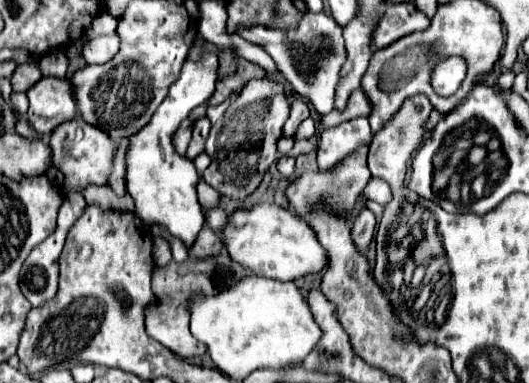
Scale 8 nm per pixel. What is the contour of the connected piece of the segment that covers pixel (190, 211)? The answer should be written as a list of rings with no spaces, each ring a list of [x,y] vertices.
[[[197,37],[195,43],[203,49],[201,61],[185,61],[181,77],[169,87],[167,99],[157,107],[149,123],[139,133],[129,137],[129,147],[125,153],[125,185],[127,195],[135,201],[135,215],[139,215],[139,219],[143,219],[147,225],[165,225],[171,235],[179,237],[187,247],[191,247],[191,243],[195,241],[197,233],[205,223],[205,217],[195,193],[199,175],[195,171],[193,161],[181,157],[175,151],[173,135],[179,129],[181,121],[189,115],[189,111],[205,103],[213,95],[219,55],[219,49],[203,41],[201,37]]]

